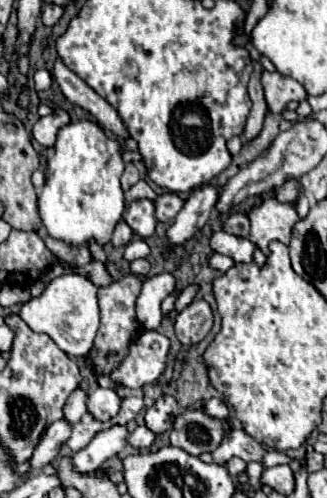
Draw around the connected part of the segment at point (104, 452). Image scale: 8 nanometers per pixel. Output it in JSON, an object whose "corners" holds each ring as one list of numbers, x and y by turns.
{"corners":[[115,425,107,431,101,431,93,437,93,441,71,455,73,467,79,473,91,473,97,471,109,457,117,455,127,445,127,427]]}

